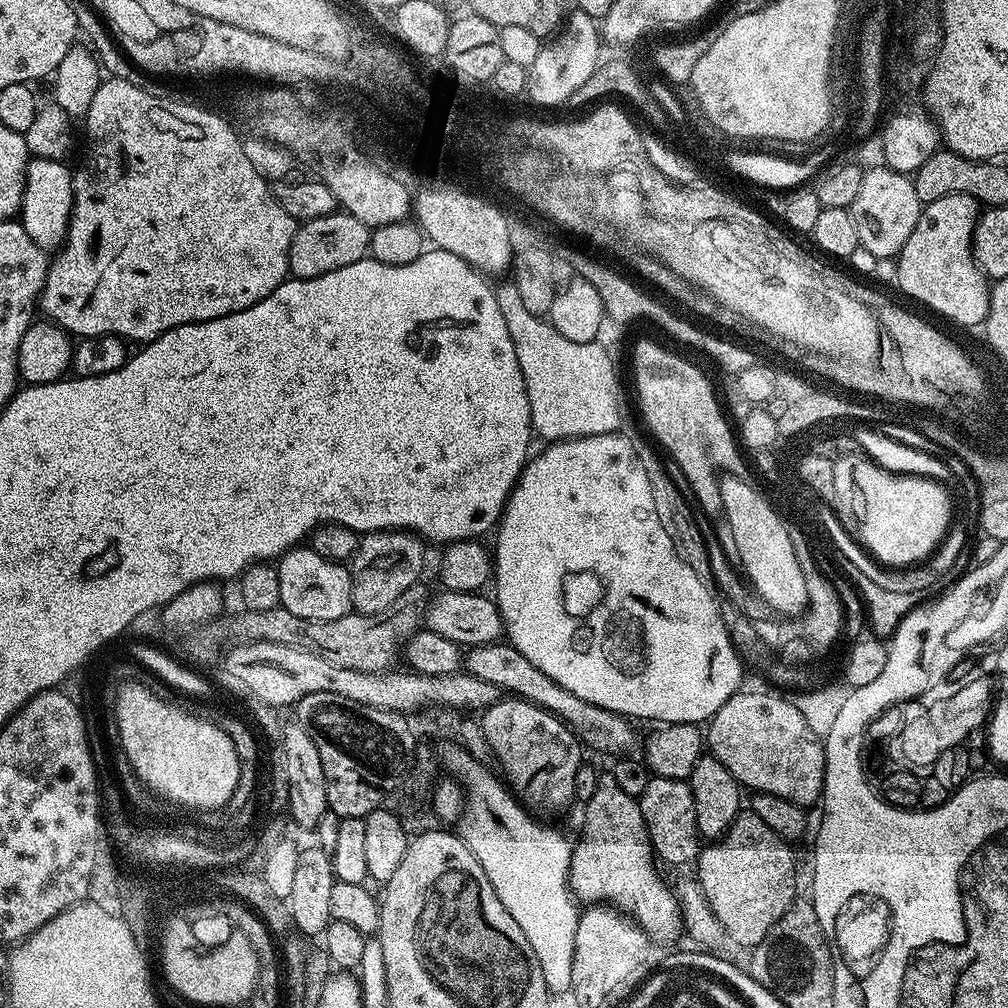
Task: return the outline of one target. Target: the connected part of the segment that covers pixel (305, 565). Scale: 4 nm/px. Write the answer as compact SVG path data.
M297 546L279 557L278 590L280 603L290 614L307 620L333 620L353 611L352 573L341 561L322 558L311 546Z

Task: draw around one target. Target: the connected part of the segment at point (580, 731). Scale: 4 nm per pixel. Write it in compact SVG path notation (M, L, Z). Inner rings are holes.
M510 643L480 644L476 648L467 649L463 667L469 676L482 678L482 682L498 686L503 693L529 700L530 703L545 708L547 712L552 712L576 733L576 739L585 749L624 754L636 740L636 732L632 729L634 724L629 717L619 716L618 713L602 706L594 706L594 702L585 702L584 699L578 698L578 694L570 694L570 690L562 690L562 686L558 686L554 678L546 678L546 674L542 674L542 670L538 670L534 662L527 660L526 654L518 654L518 650Z

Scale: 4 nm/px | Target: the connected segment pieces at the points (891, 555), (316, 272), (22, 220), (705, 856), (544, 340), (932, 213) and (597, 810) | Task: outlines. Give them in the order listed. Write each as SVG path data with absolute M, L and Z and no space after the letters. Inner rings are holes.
M840 454L833 470L835 515L857 544L867 549L885 566L912 566L931 557L940 541L944 539L950 527L948 519L952 516L952 504L948 501L948 492L943 488L943 483L920 474L888 472L864 454Z
M343 210L303 221L297 227L294 242L290 246L289 273L297 280L305 280L330 274L330 270L339 270L342 266L350 266L350 262L358 262L368 256L371 237L372 229L366 226L366 222L360 222L354 218L354 214Z
M35 157L29 159L28 173L24 179L24 193L18 213L18 222L34 238L34 242L45 252L52 254L64 243L68 233L68 223L72 217L73 169L66 166L63 159Z
M744 810L727 832L709 843L695 861L695 879L704 891L710 910L718 922L722 922L725 937L741 944L745 950L762 942L770 926L774 926L774 922L778 922L798 898L796 860L788 848L791 848L789 841L774 834L774 830L770 830L770 826L752 811Z
M506 282L501 288L497 287L495 294L498 298L498 310L502 310L506 330L510 330L510 338L514 342L514 354L518 354L518 366L522 366L522 378L526 382L526 394L530 398L533 433L539 439L541 436L544 442L619 433L624 424L624 392L620 389L616 364L612 361L613 353L597 342L583 344L570 342L570 338L562 338L562 334L558 334L558 330L554 330L554 326L545 317L530 314L512 282Z
M955 192L946 194L946 198L938 198L938 202L923 205L918 218L918 226L910 238L906 238L906 246L902 246L899 256L895 257L896 280L900 288L912 300L933 308L940 316L961 324L964 328L983 325L990 310L990 281L984 271L976 264L972 253L972 231L976 229L976 221L980 219L981 205L970 194Z
M611 771L600 772L598 790L583 805L584 829L580 832L580 841L577 839L572 845L572 857L568 867L568 886L577 901L585 905L595 905L603 901L603 896L609 896L609 901L615 902L628 916L640 925L653 941L668 940L682 928L682 917L680 914L680 901L677 893L672 892L664 885L664 880L652 869L648 859L653 859L652 845L648 843L648 831L642 818L640 801L635 796L626 794L618 782L612 780Z

